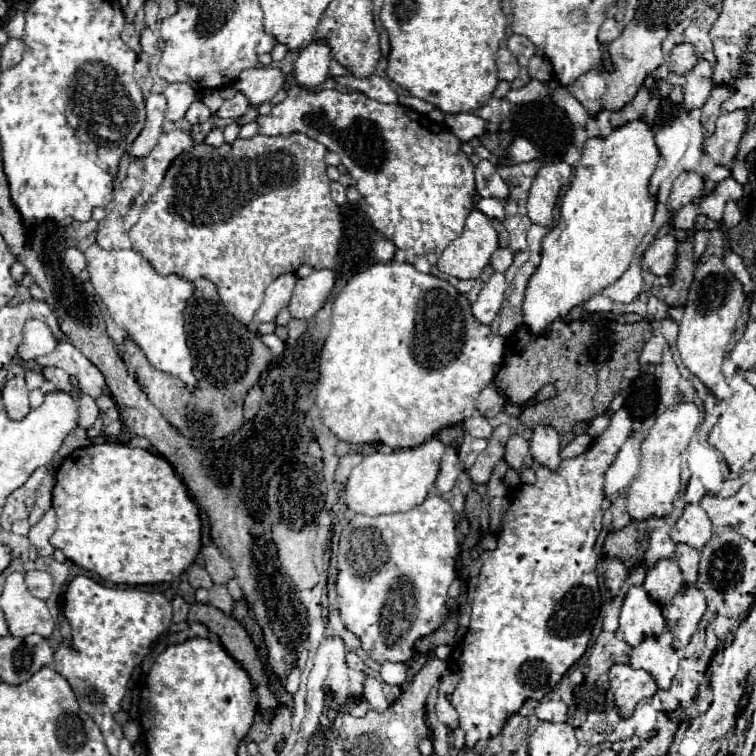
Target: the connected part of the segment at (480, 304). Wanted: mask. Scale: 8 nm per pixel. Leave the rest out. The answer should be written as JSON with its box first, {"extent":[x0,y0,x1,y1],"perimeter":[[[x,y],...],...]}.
{"extent":[473,273,505,325],"perimeter":[[[493,273],[489,281],[483,283],[483,289],[479,291],[477,301],[473,303],[475,319],[489,325],[501,309],[503,293],[505,293],[505,273]]]}

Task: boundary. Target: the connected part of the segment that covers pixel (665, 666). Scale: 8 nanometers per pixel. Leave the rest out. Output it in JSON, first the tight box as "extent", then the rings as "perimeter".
{"extent":[629,631,679,689],"perimeter":[[[669,631],[659,637],[647,637],[641,645],[633,647],[629,665],[633,669],[645,669],[651,673],[659,689],[669,689],[673,675],[679,671],[679,657],[673,649]]]}

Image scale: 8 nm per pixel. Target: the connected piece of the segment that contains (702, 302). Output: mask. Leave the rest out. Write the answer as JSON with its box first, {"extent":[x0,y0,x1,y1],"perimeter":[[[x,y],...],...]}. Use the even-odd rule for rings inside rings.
{"extent":[677,257,745,399],"perimeter":[[[709,257],[707,261],[699,263],[695,269],[695,279],[689,289],[689,299],[685,305],[685,313],[679,325],[679,339],[677,349],[681,355],[683,365],[701,379],[701,383],[717,397],[729,399],[733,391],[725,383],[725,375],[721,369],[723,357],[727,353],[727,345],[735,331],[735,323],[741,315],[741,307],[745,301],[745,293],[741,283],[735,275],[723,265],[719,257]]]}

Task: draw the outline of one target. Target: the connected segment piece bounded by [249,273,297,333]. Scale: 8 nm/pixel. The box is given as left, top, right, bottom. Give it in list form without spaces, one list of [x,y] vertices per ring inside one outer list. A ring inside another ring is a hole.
[[[287,273],[287,275],[281,275],[277,277],[265,291],[265,301],[261,303],[259,311],[255,313],[255,319],[249,323],[249,331],[257,333],[257,327],[259,323],[263,321],[273,321],[277,317],[277,313],[287,307],[289,299],[291,299],[291,291],[295,287],[295,281],[297,277],[293,273]]]

